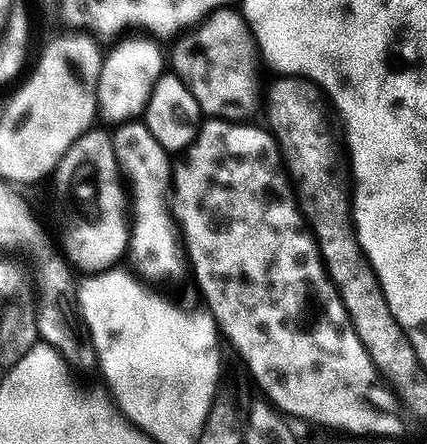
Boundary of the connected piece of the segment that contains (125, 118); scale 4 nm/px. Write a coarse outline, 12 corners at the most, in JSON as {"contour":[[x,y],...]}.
{"contour":[[152,37],[107,48],[96,105],[109,124],[139,120],[165,74]]}

